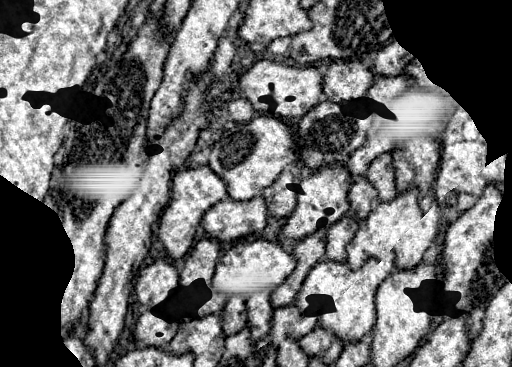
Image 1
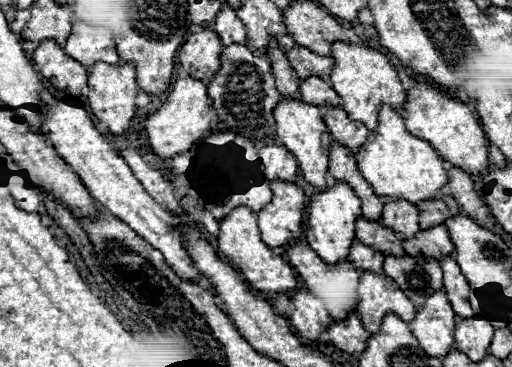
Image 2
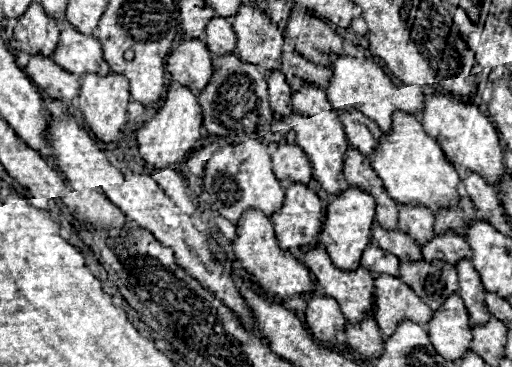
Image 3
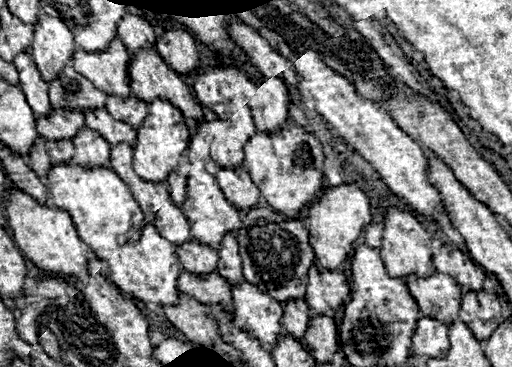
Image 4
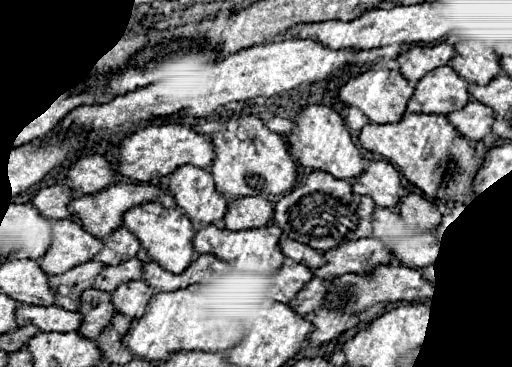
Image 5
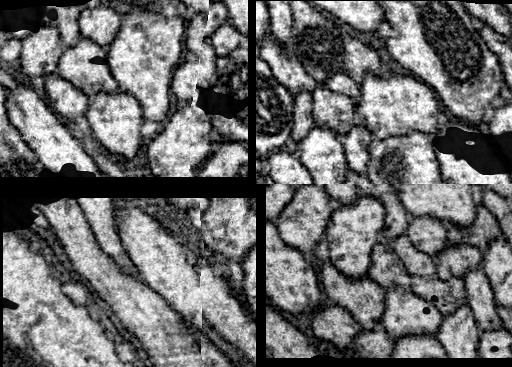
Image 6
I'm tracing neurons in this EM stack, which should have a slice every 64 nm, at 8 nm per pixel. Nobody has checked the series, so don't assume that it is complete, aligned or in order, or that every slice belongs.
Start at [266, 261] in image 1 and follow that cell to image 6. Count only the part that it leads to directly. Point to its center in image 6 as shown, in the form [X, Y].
[352, 232]

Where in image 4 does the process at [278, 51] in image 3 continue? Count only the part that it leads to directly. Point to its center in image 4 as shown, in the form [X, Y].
[261, 314]

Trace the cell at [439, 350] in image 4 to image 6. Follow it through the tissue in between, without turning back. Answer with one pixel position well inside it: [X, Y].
[101, 25]

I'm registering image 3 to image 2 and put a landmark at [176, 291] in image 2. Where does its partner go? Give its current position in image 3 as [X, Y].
[187, 287]

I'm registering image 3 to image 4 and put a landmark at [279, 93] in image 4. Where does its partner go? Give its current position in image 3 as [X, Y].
[248, 261]

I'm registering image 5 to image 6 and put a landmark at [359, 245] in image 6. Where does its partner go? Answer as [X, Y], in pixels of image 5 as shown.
[142, 232]

